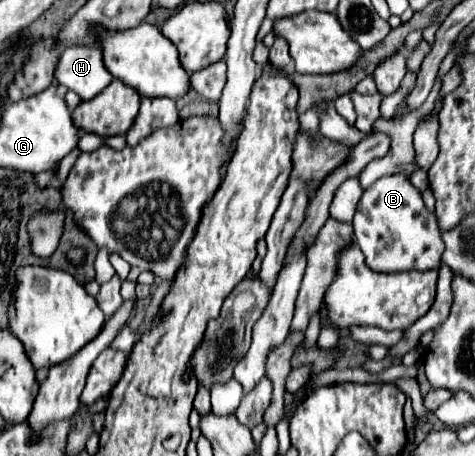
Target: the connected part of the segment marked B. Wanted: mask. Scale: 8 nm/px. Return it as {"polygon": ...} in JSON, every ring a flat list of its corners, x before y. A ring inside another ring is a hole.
{"polygon":[[400,173,386,175,364,191,352,225,356,243,372,271,426,271,438,269,442,263,440,257,444,253,444,241,440,237,436,213,428,211,420,191]]}

